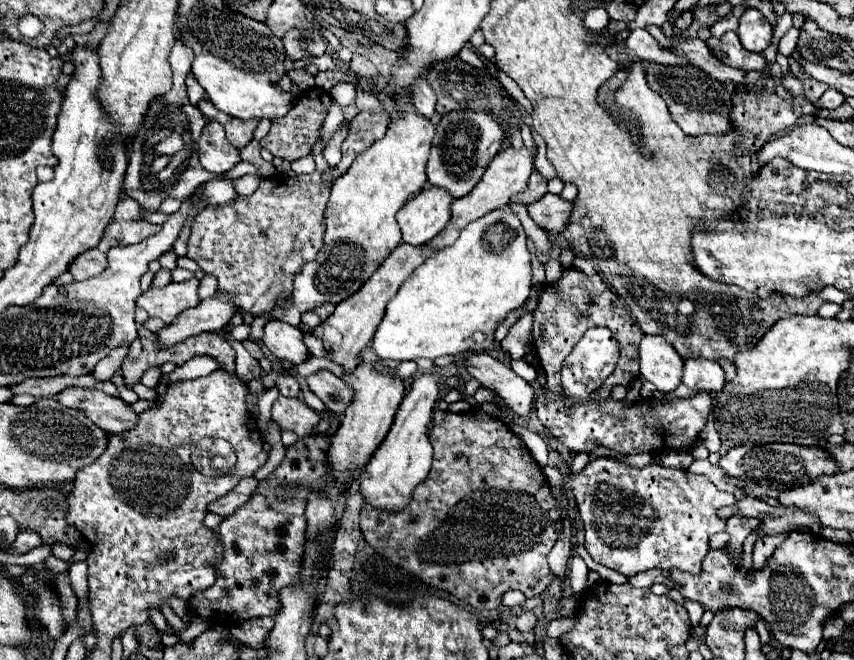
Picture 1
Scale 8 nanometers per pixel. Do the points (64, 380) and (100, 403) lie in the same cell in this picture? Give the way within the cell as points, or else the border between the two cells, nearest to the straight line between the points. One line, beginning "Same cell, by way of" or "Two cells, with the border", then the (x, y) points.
Two cells, with the border (57, 398), (58, 393), (68, 387), (83, 387), (86, 389), (95, 389), (98, 391), (103, 391), (104, 393), (111, 395), (112, 397), (119, 397)

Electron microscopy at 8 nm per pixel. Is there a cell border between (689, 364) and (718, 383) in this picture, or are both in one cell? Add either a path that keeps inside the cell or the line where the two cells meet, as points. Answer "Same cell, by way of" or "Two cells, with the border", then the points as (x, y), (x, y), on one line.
Same cell, by way of (704, 373)

